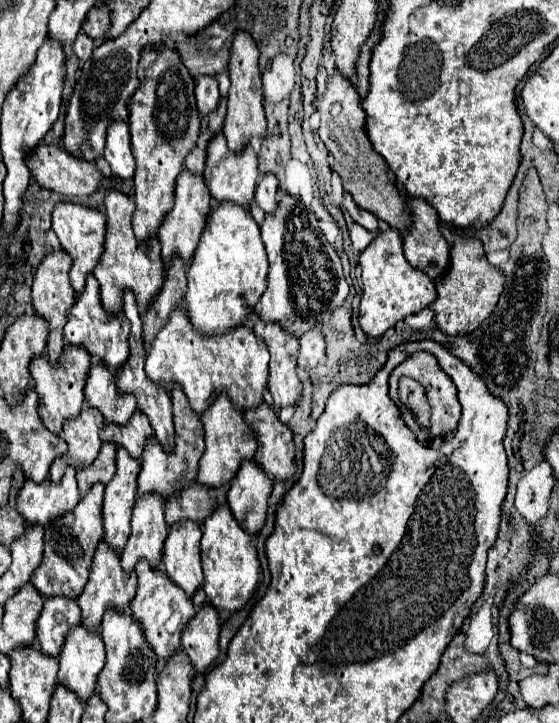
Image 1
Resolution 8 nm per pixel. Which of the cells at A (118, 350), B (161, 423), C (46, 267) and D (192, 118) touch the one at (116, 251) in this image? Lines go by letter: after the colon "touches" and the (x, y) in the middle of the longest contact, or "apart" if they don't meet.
A: touches (100, 298)
B: touches (135, 300)
C: apart
D: touches (132, 224)

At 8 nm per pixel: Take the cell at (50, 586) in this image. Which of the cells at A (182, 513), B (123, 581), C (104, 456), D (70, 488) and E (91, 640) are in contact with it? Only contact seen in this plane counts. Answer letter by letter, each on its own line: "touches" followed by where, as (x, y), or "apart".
A: apart
B: touches (89, 569)
C: touches (92, 486)
D: touches (64, 514)
E: apart

